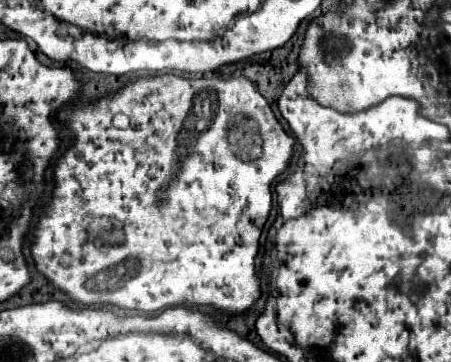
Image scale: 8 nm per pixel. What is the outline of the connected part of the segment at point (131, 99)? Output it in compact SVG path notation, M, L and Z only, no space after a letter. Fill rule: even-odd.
M159 75L159 77L141 77L133 83L129 83L127 87L123 87L117 95L109 95L109 97L103 97L99 99L97 103L91 103L91 105L81 105L81 107L71 107L71 109L65 109L59 113L59 119L61 121L67 121L67 127L73 131L73 141L75 145L65 151L61 155L61 159L57 161L57 167L55 167L55 191L53 191L53 197L51 201L47 203L43 215L39 217L39 225L31 237L31 255L35 259L35 265L37 269L63 293L67 293L77 305L81 307L91 307L91 305L105 305L105 303L111 303L111 305L117 305L121 309L127 309L127 311L143 311L143 313L155 313L155 311L161 311L161 309L167 309L167 307L175 307L175 305L211 305L211 307L217 307L217 309L223 309L227 313L243 313L247 311L261 295L259 291L259 277L255 273L255 257L259 253L259 237L261 237L261 229L269 217L269 211L271 211L271 183L273 179L289 165L291 157L293 157L293 139L285 133L285 129L281 127L281 123L275 119L269 103L261 97L261 93L257 91L257 87L249 81L249 79L185 79L185 77L179 77L179 75ZM117 113L123 113L129 117L129 127L127 129L117 129L113 125L113 117Z

